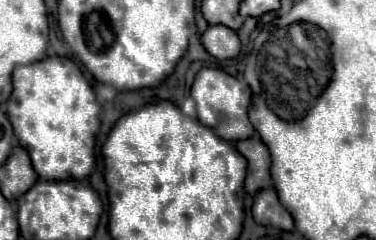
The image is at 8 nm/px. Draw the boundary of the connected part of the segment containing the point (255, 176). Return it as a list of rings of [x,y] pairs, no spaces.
[[[259,136],[239,140],[235,142],[235,148],[247,158],[247,180],[245,180],[245,190],[249,194],[255,194],[257,190],[269,188],[271,178],[269,178],[269,166],[271,166],[271,156],[267,146],[259,140]]]

